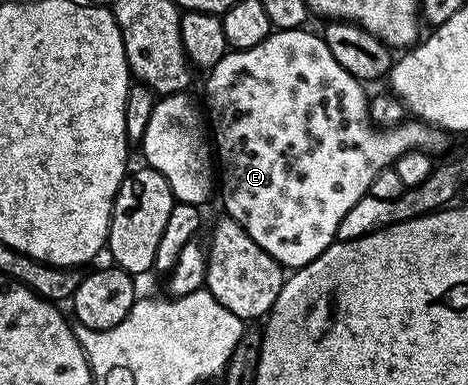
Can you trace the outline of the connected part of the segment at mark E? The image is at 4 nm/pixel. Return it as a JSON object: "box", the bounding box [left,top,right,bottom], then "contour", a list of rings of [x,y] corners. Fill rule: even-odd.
{"box":[203,27,447,271],"contour":[[[305,27],[278,29],[255,47],[227,51],[223,59],[219,59],[219,63],[215,63],[215,67],[208,70],[206,77],[209,78],[205,81],[205,101],[203,100],[204,108],[207,110],[207,121],[211,126],[211,141],[215,146],[215,157],[219,162],[219,197],[221,193],[221,201],[225,204],[224,212],[240,223],[243,231],[247,231],[247,235],[251,235],[251,239],[255,239],[255,243],[259,243],[259,247],[263,247],[263,251],[271,255],[271,259],[275,259],[289,271],[301,269],[307,263],[311,263],[316,257],[323,255],[323,251],[327,251],[329,245],[338,240],[337,232],[343,215],[347,215],[347,211],[351,211],[351,207],[355,207],[359,199],[370,196],[372,189],[369,188],[380,179],[381,172],[388,165],[389,168],[396,166],[399,155],[407,155],[407,151],[416,149],[430,155],[438,155],[437,153],[444,151],[445,137],[447,138],[446,130],[416,119],[406,119],[400,125],[388,127],[374,125],[369,120],[366,86],[356,81],[347,71],[343,71],[339,63],[335,63],[335,55],[327,51],[324,36],[317,34],[316,37],[307,30],[308,28]]]}

